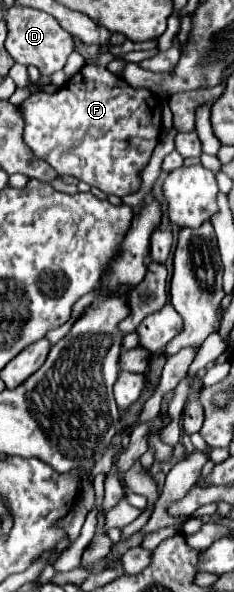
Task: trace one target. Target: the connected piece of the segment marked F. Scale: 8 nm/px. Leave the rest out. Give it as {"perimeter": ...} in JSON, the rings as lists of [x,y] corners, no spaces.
{"perimeter":[[[83,66],[57,94],[39,92],[21,104],[25,120],[25,144],[33,148],[37,158],[43,158],[59,174],[75,176],[105,194],[127,196],[139,190],[141,170],[147,166],[161,132],[161,102],[143,88],[129,86],[123,78],[111,74],[103,66]]]}

